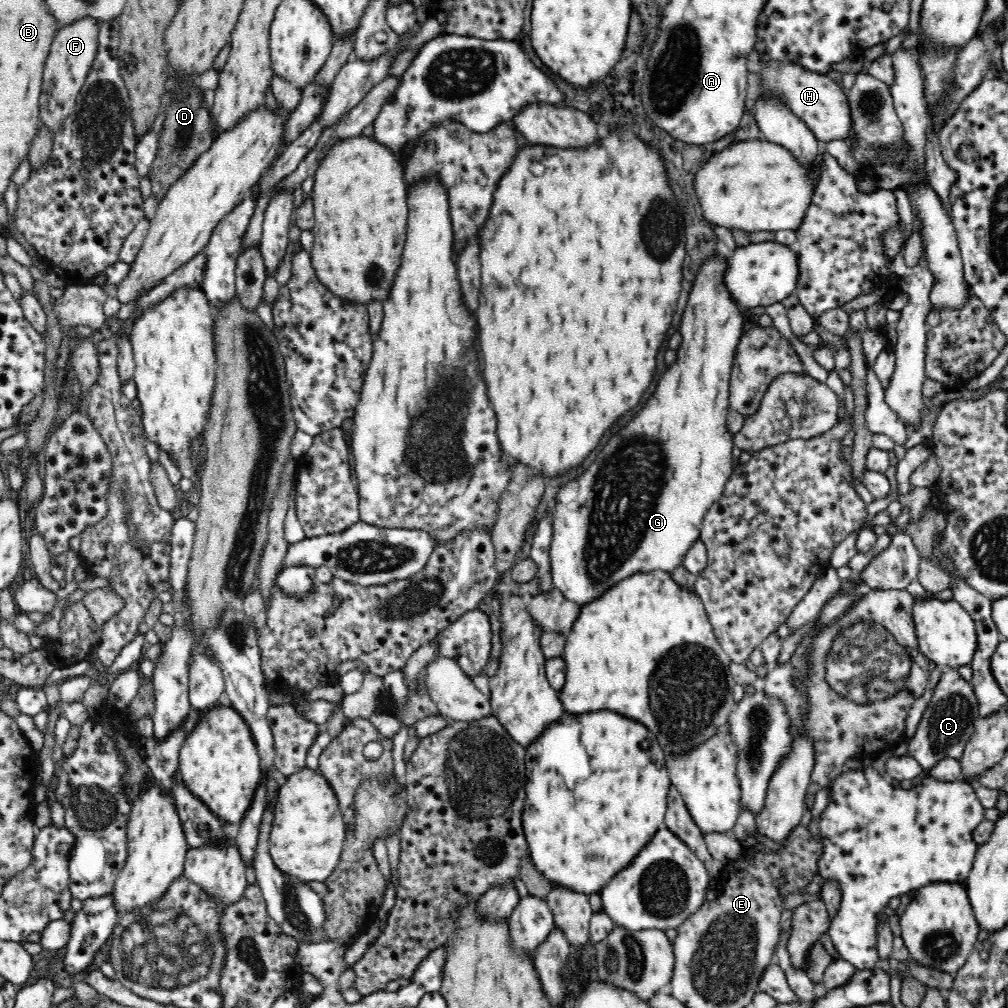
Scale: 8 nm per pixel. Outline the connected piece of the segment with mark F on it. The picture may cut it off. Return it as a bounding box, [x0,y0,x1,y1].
[39,16,99,133]

